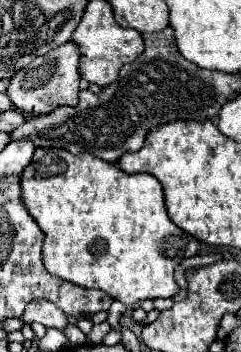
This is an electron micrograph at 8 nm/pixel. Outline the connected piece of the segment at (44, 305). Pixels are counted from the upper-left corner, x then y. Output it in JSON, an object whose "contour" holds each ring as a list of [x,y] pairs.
{"contour":[[[35,300],[35,302],[27,304],[21,320],[27,322],[27,324],[39,322],[43,326],[51,326],[51,328],[57,328],[57,330],[63,330],[69,324],[67,314],[47,300]]]}

